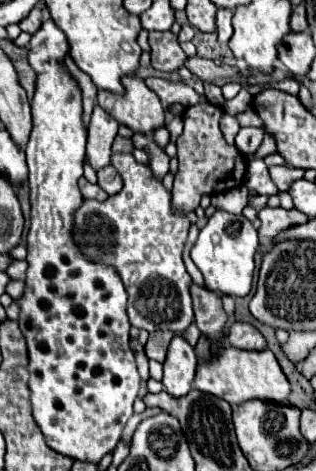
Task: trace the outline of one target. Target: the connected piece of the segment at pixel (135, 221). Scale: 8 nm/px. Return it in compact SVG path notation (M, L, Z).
M130 153L112 155L110 165L122 175L122 189L114 195L110 195L106 201L96 199L84 199L82 205L74 213L74 225L72 225L72 239L78 245L80 253L92 261L106 267L114 267L120 275L124 289L128 293L128 317L134 327L146 329L146 331L158 331L168 329L172 333L182 333L194 319L192 311L192 279L184 267L182 261L182 249L188 239L188 225L186 219L172 213L170 193L164 189L164 185L152 175L152 169L148 165L138 163Z

